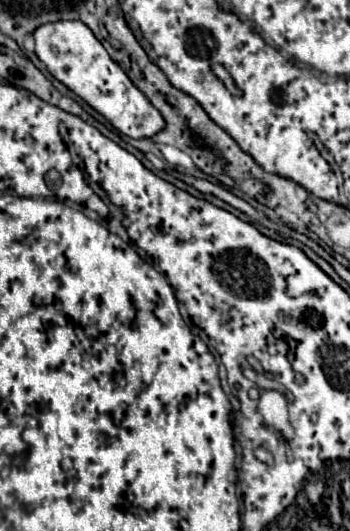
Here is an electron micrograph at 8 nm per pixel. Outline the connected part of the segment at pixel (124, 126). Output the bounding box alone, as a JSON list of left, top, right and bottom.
[33,21,165,139]

